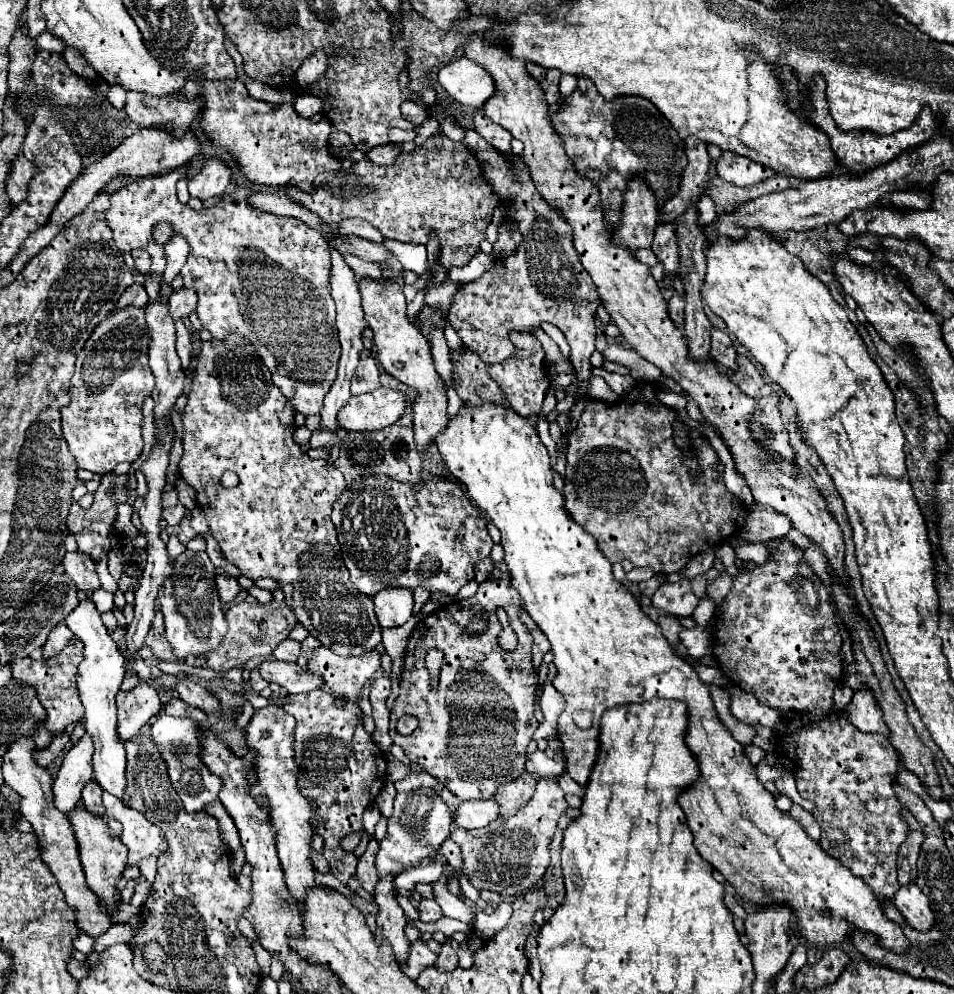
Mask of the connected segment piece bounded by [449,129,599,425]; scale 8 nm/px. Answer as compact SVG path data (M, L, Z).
M465 129L465 145L469 145L475 153L475 157L481 163L481 169L485 173L485 179L489 181L489 185L493 185L493 191L501 197L501 201L505 201L507 197L513 201L513 205L507 209L509 213L513 213L513 217L517 217L517 223L521 225L521 233L523 233L523 241L521 241L521 249L517 249L517 253L499 259L487 273L483 273L479 279L465 283L453 297L453 305L449 309L449 323L453 325L453 329L459 333L461 341L465 345L469 345L469 349L473 349L475 353L479 353L479 357L487 363L493 365L497 361L505 361L513 355L513 343L509 341L509 333L513 329L517 331L529 331L531 327L539 327L541 321L549 321L555 327L559 327L571 347L571 355L573 355L573 369L575 369L575 385L577 385L577 393L575 393L575 405L569 411L569 425L575 425L577 419L581 417L581 413L585 411L585 401L589 401L589 379L593 377L593 365L589 363L591 353L595 351L595 311L599 305L599 297L595 291L595 285L589 277L589 273L585 273L577 251L573 249L573 231L569 229L569 223L561 217L561 213L557 213L555 209L551 209L547 205L547 201L541 197L541 193L535 189L529 169L525 167L525 163L521 161L521 157L511 157L509 161L505 161L505 157L497 157L497 153L493 153L493 149L489 149L489 143L483 141L483 137L475 131L475 129Z

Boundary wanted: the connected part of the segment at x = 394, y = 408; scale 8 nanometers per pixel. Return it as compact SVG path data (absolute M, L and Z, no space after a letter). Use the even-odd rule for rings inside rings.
M379 387L369 393L353 395L337 413L337 423L347 431L375 431L393 425L405 409L405 395L395 389Z

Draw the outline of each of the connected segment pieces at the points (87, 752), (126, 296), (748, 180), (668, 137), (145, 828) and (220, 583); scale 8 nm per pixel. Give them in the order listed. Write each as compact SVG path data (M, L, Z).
M87 733L65 755L63 765L53 781L53 805L61 813L69 813L77 805L83 787L93 779L91 755L93 743Z
M133 283L129 289L123 291L123 295L119 297L115 309L125 309L129 305L135 305L135 307L137 305L147 305L147 301L149 301L149 297L147 297L145 287L141 283Z
M725 151L723 157L717 161L717 173L735 185L755 185L775 175L771 169L763 167L761 163L755 163L747 157L741 157L729 151Z
M577 77L575 91L565 97L563 109L553 113L551 121L563 139L565 153L573 167L583 171L587 179L595 179L601 197L605 197L605 219L611 231L619 225L621 201L629 177L645 175L657 201L665 201L677 193L683 169L687 167L685 143L651 101L635 95L621 95L613 101L605 101L589 77Z
M103 793L103 805L107 809L107 815L115 817L123 825L121 841L129 849L129 863L139 863L143 857L159 855L165 849L165 837L161 829L149 823L141 813L129 809L111 793Z
M219 575L219 577L215 579L215 583L217 583L217 591L219 591L219 597L221 597L223 603L233 601L233 599L239 595L239 591L241 591L237 579L233 579L233 577Z

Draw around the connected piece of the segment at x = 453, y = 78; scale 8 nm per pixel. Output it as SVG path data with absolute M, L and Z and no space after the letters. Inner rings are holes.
M461 57L439 71L441 87L461 105L483 107L497 93L493 77L475 61Z

